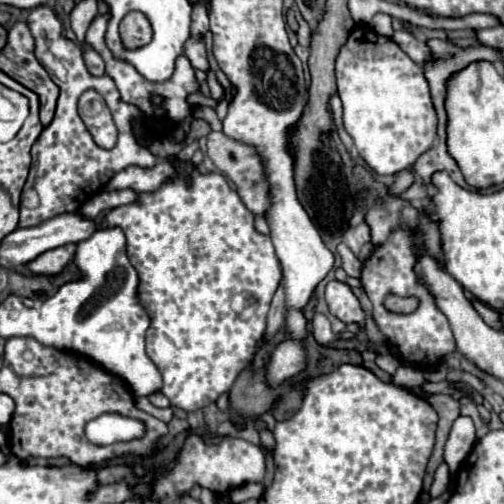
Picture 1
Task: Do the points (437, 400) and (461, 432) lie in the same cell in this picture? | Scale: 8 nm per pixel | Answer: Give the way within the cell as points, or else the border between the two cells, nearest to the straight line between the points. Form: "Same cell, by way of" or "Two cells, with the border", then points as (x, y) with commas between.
Two cells, with the border (443, 461), (444, 448), (446, 442), (448, 441), (452, 424), (454, 423), (454, 420), (461, 414)

